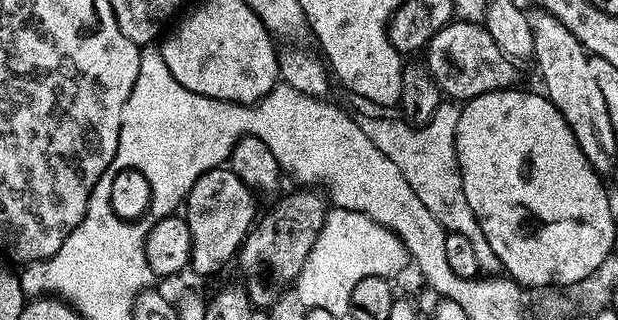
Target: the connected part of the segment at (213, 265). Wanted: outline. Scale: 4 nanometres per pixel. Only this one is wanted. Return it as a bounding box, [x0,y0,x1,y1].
[184,167,256,274]

